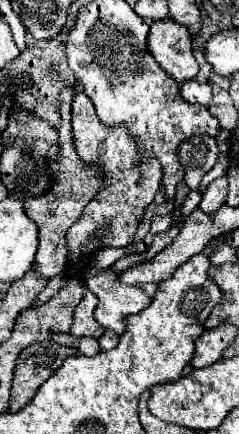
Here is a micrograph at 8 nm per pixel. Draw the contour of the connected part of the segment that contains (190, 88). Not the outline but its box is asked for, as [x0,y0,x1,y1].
[182,80,212,106]

